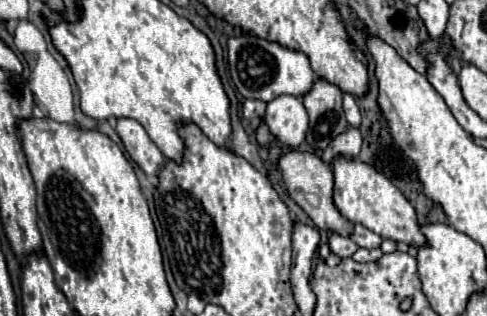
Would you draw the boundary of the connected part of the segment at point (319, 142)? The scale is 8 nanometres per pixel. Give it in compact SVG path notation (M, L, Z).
M315 80L309 94L303 96L309 114L307 144L313 154L321 154L349 124L341 110L341 90L325 80Z

